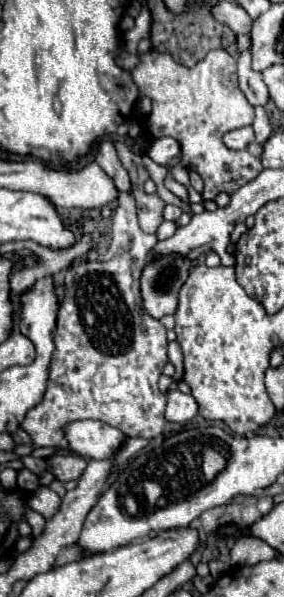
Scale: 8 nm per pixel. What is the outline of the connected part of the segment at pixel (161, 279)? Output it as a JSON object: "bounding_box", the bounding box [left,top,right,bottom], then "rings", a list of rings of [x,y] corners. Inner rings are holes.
{"bounding_box":[140,254,192,320],"rings":[[[166,254],[148,260],[140,278],[142,304],[146,312],[160,320],[166,314],[174,314],[178,308],[178,292],[188,280],[192,260],[180,254]]]}

